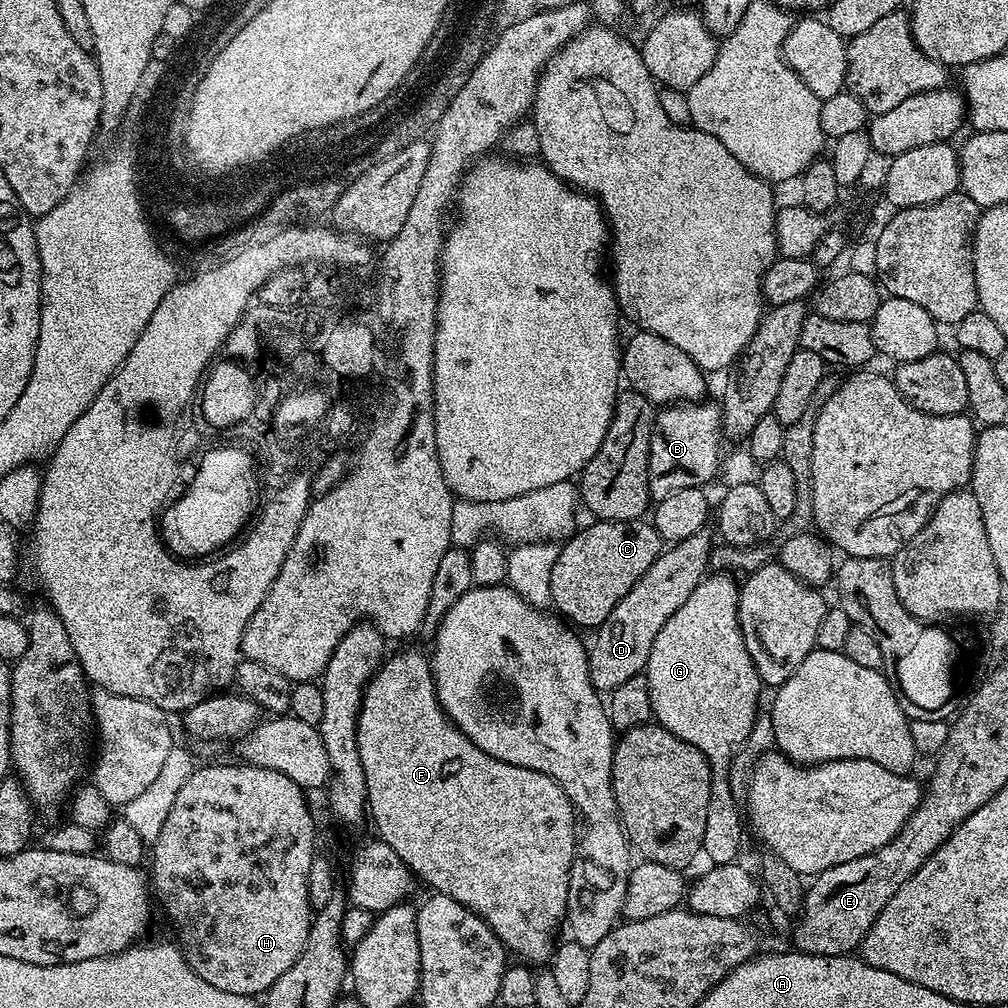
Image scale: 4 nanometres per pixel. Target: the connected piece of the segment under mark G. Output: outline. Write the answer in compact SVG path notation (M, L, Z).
M714 572L700 580L690 597L674 612L654 638L650 658L644 675L650 689L650 702L653 719L659 726L672 732L674 736L696 746L707 758L711 768L710 800L706 813L706 825L701 853L708 856L711 865L733 864L742 844L742 810L738 808L730 772L732 762L740 746L749 738L756 716L762 681L756 664L750 658L742 637L740 624L739 583L729 573Z

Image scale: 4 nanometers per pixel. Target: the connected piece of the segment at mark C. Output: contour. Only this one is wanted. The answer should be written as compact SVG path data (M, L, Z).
M644 518L638 520L596 520L589 528L581 527L575 534L563 541L558 562L554 562L554 570L550 570L550 601L551 607L556 607L565 621L573 620L577 624L575 627L589 628L595 630L599 628L606 618L610 618L610 610L626 598L630 586L650 570L650 566L662 551L662 541L656 532L656 528Z

